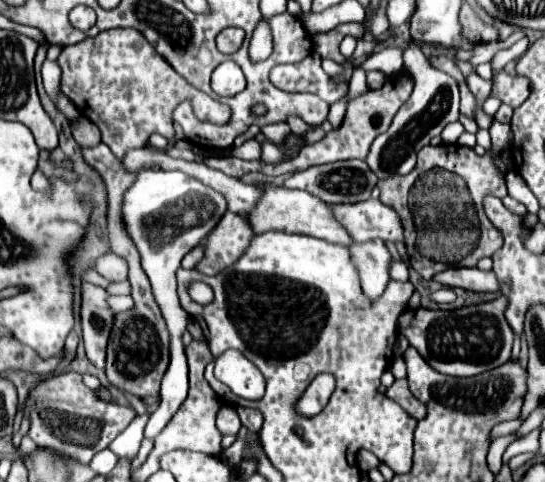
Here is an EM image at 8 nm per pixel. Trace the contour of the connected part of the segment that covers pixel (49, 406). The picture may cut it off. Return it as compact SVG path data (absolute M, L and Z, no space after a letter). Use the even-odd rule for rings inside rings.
M61 372L39 382L29 394L27 404L21 406L21 412L29 416L29 436L39 448L61 452L79 464L89 464L91 458L105 450L137 416L129 406L97 400L95 392L81 382L81 374L77 372Z

